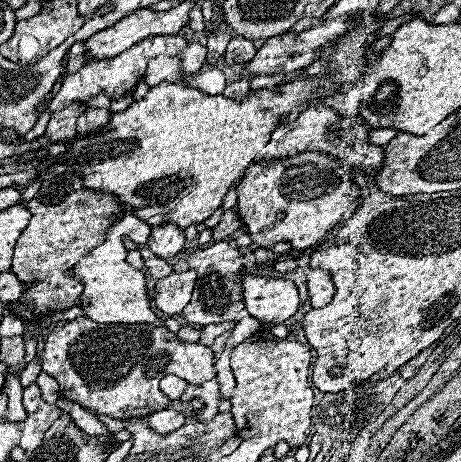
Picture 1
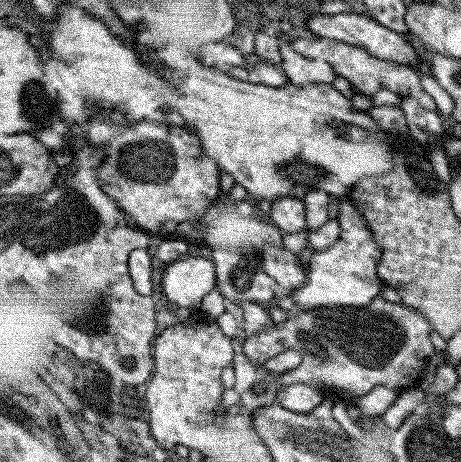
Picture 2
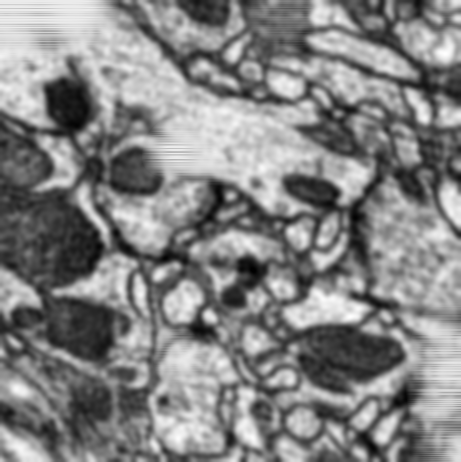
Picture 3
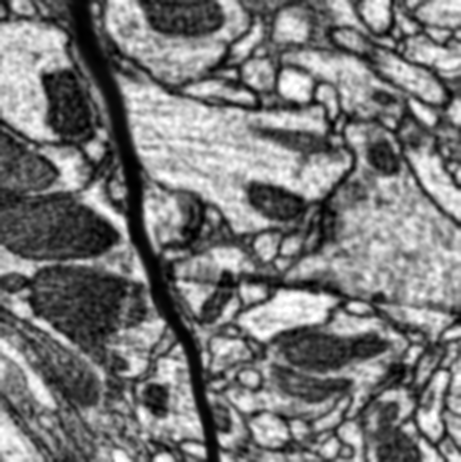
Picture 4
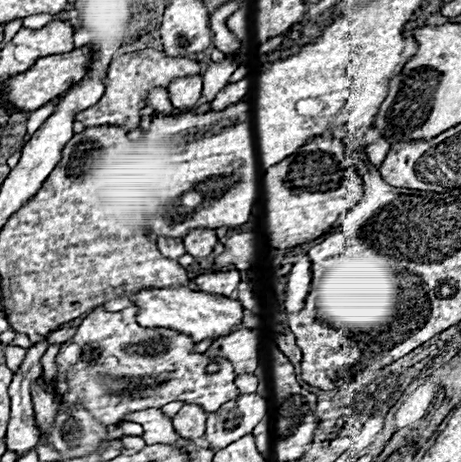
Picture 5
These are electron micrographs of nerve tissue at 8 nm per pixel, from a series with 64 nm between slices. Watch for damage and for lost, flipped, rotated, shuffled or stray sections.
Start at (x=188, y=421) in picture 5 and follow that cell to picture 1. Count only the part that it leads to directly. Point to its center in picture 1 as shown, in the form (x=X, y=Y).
(x=164, y=421)

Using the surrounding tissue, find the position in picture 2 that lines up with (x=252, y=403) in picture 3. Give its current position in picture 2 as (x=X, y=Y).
(x=249, y=387)

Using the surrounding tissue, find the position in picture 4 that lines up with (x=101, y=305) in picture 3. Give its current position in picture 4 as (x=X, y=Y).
(x=109, y=289)

